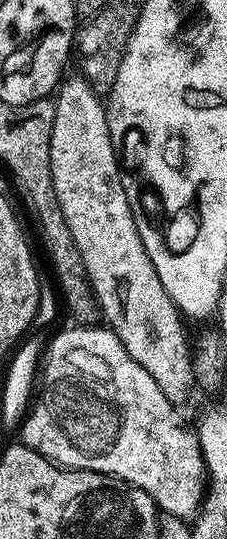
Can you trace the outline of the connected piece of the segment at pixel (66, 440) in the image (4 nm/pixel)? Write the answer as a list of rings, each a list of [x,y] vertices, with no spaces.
[[[78,324],[75,327],[75,330],[60,331],[54,339],[49,339],[48,345],[45,347],[44,361],[40,366],[40,388],[42,384],[42,391],[40,389],[37,391],[36,397],[25,415],[25,421],[20,427],[21,445],[30,446],[33,450],[38,451],[47,462],[52,462],[56,466],[68,470],[91,470],[97,474],[108,474],[120,482],[128,482],[130,485],[140,488],[149,498],[153,498],[154,505],[162,514],[171,514],[187,520],[193,519],[202,502],[206,473],[206,465],[202,460],[197,433],[191,427],[190,430],[186,427],[185,420],[178,415],[179,407],[170,402],[168,396],[164,396],[164,392],[160,392],[160,384],[156,384],[156,380],[152,380],[152,376],[148,376],[148,372],[144,372],[144,368],[140,368],[140,364],[136,364],[136,360],[132,360],[132,356],[128,356],[124,344],[115,336],[113,330],[109,328],[97,330],[97,325],[94,324]]]

